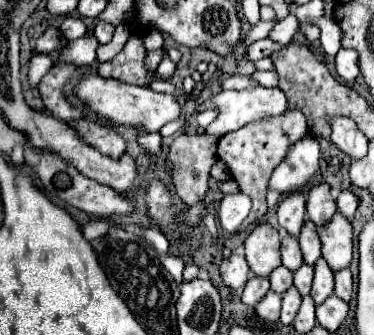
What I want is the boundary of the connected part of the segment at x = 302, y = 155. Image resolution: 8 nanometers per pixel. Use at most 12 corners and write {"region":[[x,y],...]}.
{"region":[[304,136],[270,176],[268,190],[292,194],[318,172],[320,146]]}

